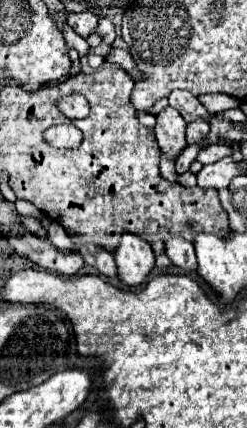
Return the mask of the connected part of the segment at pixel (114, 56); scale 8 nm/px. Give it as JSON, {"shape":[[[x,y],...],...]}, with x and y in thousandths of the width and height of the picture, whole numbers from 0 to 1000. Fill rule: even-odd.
{"shape":[[[449,114],[425,138],[449,143],[449,147],[474,147],[490,161],[506,161],[538,189],[563,189],[579,180],[571,166],[563,166],[563,157],[555,157],[555,147],[547,147],[547,138],[506,114]]]}

